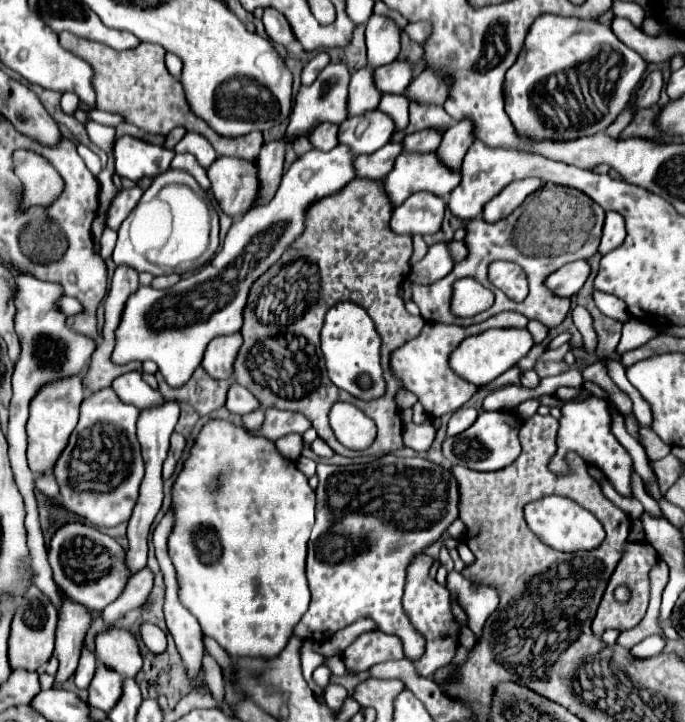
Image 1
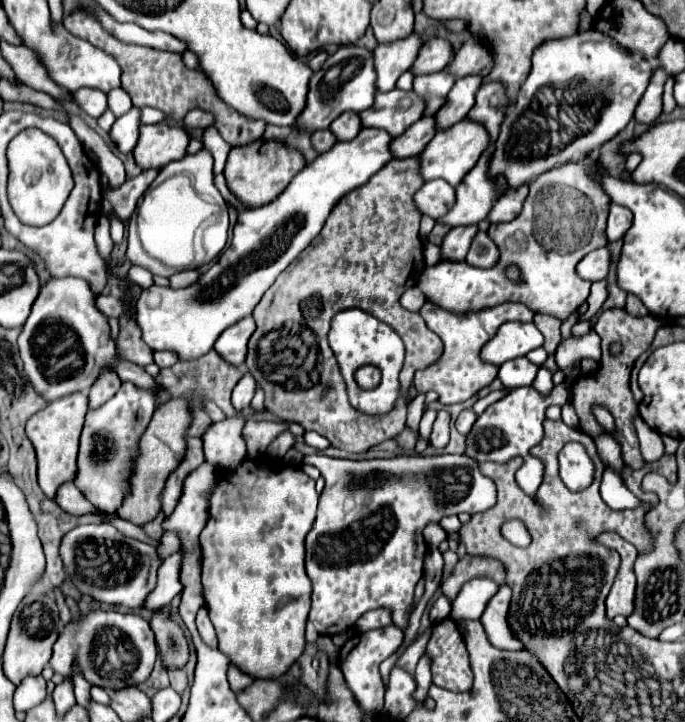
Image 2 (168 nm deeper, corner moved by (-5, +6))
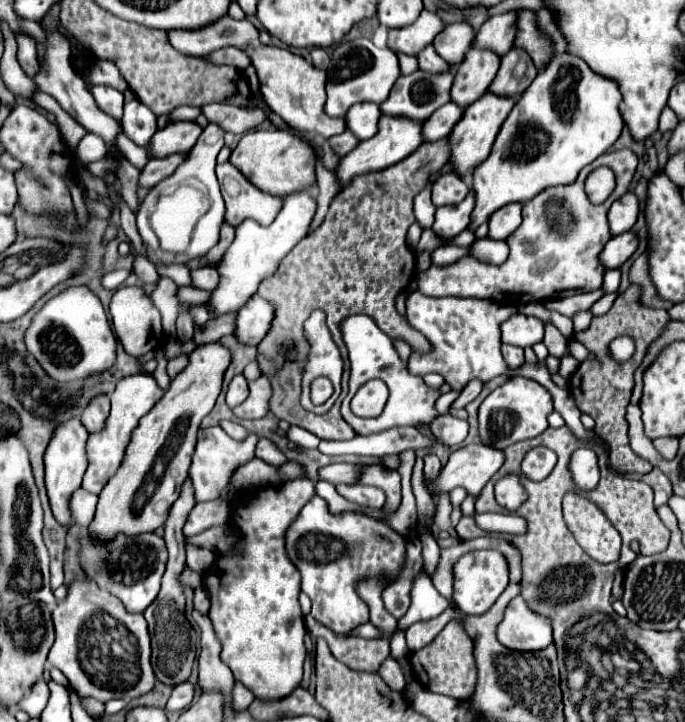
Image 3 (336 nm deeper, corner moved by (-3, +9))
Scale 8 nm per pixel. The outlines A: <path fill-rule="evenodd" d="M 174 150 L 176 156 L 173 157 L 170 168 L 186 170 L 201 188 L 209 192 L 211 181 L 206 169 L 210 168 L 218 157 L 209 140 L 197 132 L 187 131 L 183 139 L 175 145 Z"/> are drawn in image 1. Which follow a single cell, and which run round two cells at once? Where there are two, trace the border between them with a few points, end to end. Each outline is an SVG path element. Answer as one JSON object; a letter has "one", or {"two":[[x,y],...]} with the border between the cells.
{"A":{"two":[[176,153],[189,152],[205,169]]}}

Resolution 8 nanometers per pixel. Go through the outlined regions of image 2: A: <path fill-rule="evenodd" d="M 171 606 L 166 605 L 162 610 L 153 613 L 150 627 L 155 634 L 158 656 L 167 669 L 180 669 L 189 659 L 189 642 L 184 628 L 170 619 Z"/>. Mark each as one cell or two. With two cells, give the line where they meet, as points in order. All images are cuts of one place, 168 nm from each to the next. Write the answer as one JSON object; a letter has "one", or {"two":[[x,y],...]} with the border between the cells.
{"A":"one"}

